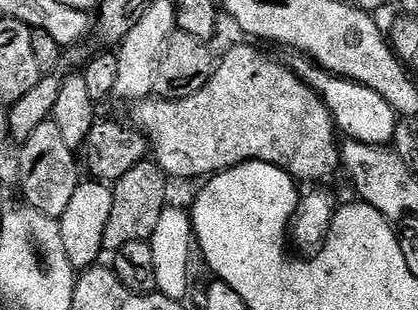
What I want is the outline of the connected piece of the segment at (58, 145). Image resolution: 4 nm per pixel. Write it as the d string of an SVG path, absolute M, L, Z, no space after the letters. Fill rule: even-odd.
M53 121L38 123L33 130L26 132L23 148L18 148L19 177L17 187L23 190L23 199L35 211L48 215L57 221L69 206L69 200L79 188L81 167L76 152L61 137L61 129ZM75 159L76 163L75 164ZM79 166L79 167L78 167Z

